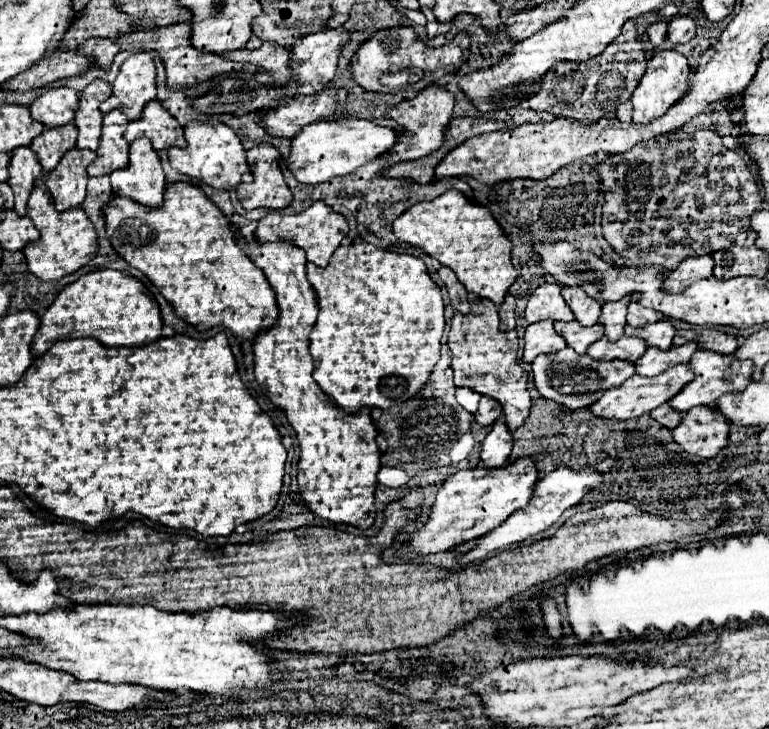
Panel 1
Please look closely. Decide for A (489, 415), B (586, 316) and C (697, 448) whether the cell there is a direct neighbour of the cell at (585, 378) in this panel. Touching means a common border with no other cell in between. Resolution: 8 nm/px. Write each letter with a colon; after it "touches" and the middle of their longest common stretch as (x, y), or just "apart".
A: apart
B: apart
C: apart

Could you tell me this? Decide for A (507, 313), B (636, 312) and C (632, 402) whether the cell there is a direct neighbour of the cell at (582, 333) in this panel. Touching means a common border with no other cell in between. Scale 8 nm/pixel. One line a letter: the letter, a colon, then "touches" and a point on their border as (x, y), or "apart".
A: apart
B: apart
C: apart

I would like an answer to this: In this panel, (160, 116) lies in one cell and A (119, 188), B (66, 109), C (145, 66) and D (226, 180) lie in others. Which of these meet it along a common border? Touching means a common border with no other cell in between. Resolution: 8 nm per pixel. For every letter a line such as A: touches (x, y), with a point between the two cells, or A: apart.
A: touches (149, 141)
B: apart
C: touches (142, 109)
D: touches (184, 138)

